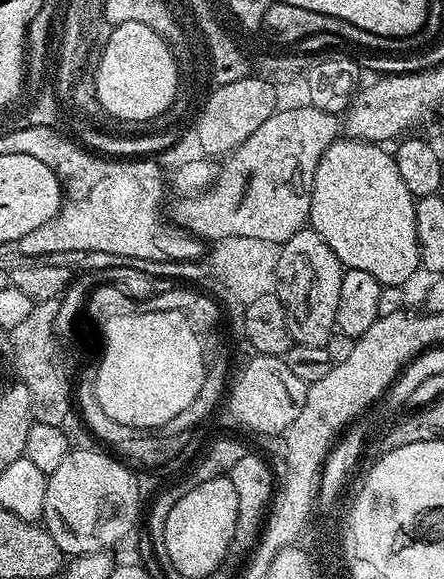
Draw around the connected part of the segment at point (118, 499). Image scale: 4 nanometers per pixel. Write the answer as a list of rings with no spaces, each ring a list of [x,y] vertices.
[[[74,447],[62,464],[48,473],[43,527],[69,558],[112,549],[112,544],[119,543],[136,526],[137,515],[143,512],[136,471],[116,455],[100,451]]]

